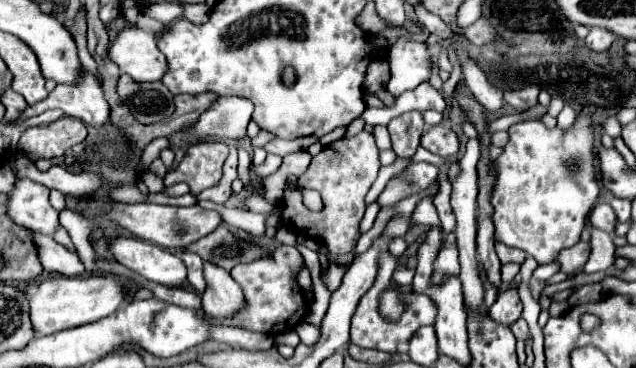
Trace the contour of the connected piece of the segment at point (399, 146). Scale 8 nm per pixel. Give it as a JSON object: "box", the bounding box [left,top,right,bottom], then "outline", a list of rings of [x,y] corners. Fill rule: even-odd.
{"box":[388,113,422,159],"outline":[[[402,113],[400,117],[390,119],[388,123],[388,131],[390,131],[390,139],[392,139],[392,149],[396,153],[396,157],[400,159],[412,159],[412,155],[416,153],[416,147],[420,145],[420,137],[422,137],[422,113]]]}

